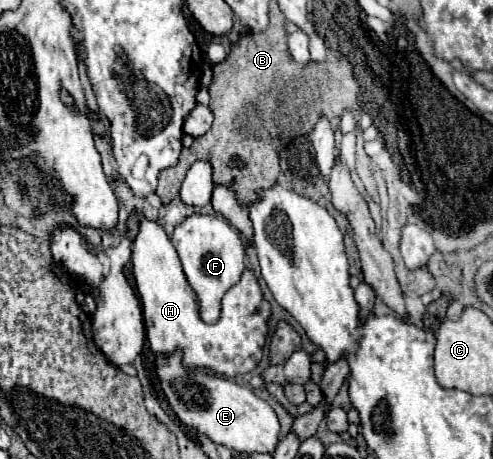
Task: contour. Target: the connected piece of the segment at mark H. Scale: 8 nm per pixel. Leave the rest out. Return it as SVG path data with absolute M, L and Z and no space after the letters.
M141 217L139 233L133 239L131 263L137 291L143 303L147 339L155 353L171 353L175 349L183 349L183 363L187 367L209 369L223 377L247 373L261 361L271 305L263 299L257 279L249 269L243 273L241 281L223 297L219 321L207 325L199 317L197 295L187 283L179 263L179 253L171 245L159 221Z

